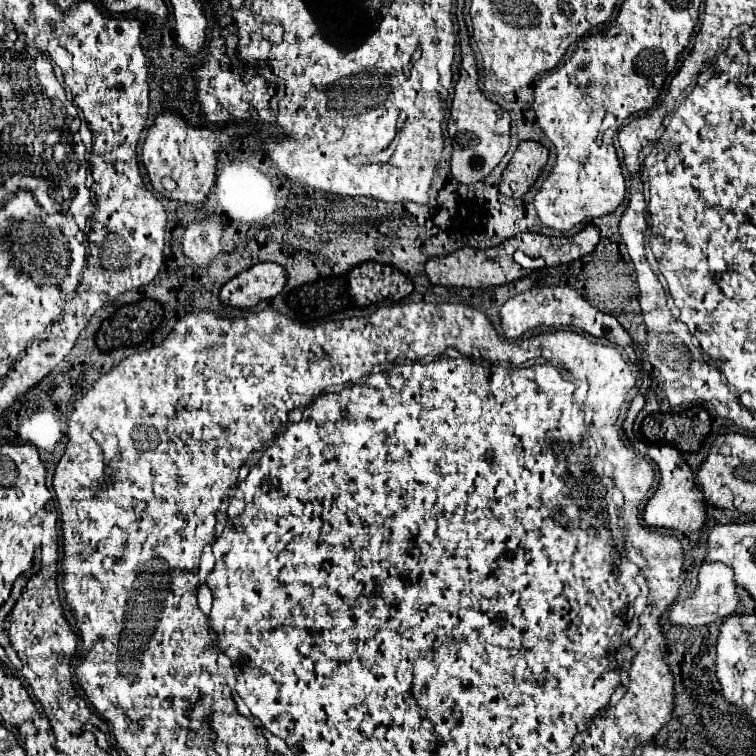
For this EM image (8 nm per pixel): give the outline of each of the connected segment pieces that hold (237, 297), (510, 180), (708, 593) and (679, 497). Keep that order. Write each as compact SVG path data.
M257 263L251 269L239 273L221 289L221 301L233 307L255 307L263 299L271 299L283 291L287 283L287 271L273 263Z
M521 141L501 177L499 191L507 197L521 199L537 181L541 169L547 165L547 159L549 159L547 147L535 141Z
M703 563L693 597L689 597L685 601L677 601L671 607L671 623L675 623L675 625L689 625L689 623L707 625L713 621L721 621L729 615L735 615L737 605L739 605L739 593L737 593L737 583L733 579L733 569L723 563Z
M637 437L637 451L647 453L661 471L661 481L659 487L655 491L655 495L649 499L645 511L643 511L643 519L649 527L665 527L669 531L679 531L679 533L693 533L699 531L705 523L705 499L699 491L699 487L695 485L695 475L691 471L691 467L687 465L687 461L683 459L681 451L677 451L675 447L669 445L651 445L643 437Z

